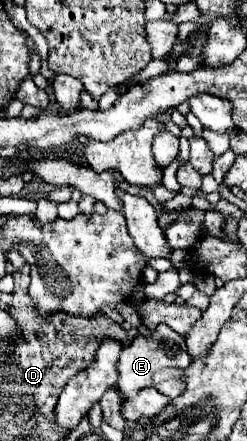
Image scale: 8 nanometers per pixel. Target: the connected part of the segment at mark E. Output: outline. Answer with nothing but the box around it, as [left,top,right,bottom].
[118,324,190,398]

